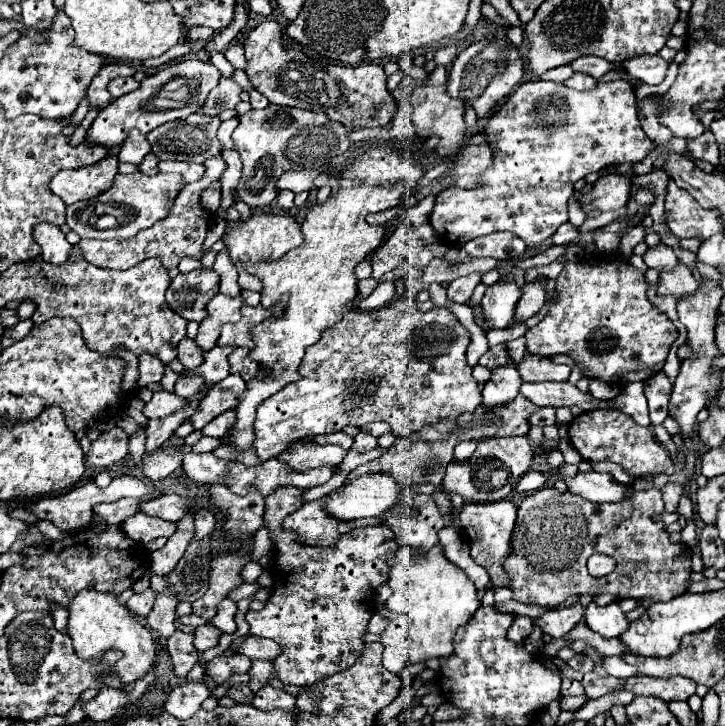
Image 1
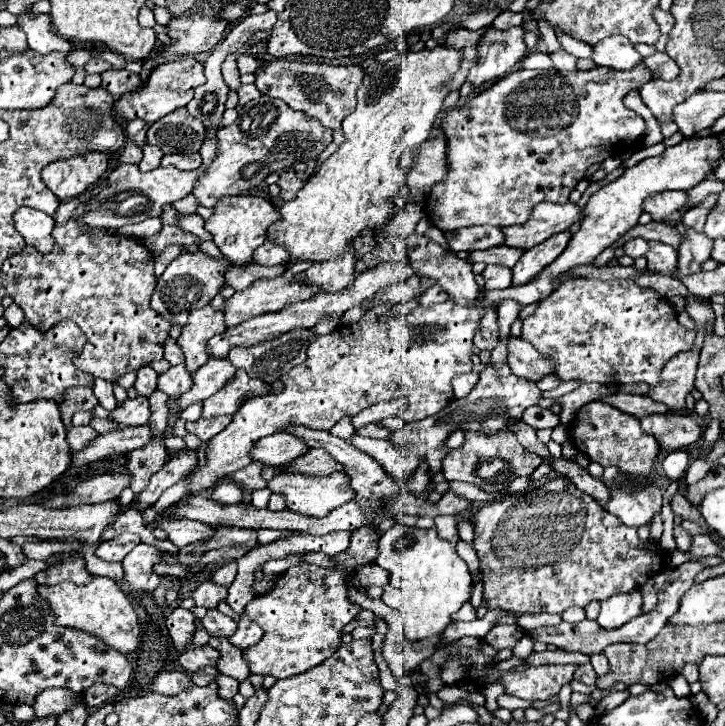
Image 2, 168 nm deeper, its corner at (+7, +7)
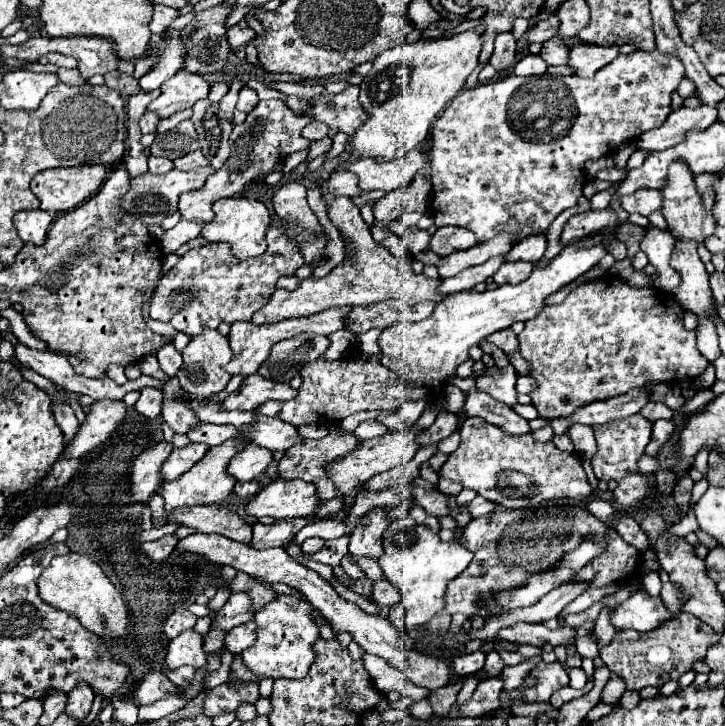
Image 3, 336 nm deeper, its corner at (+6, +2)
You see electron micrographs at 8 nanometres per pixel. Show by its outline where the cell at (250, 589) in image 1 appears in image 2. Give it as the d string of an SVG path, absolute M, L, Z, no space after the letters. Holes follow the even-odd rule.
M204 581L192 595L194 603L206 609L218 609L218 603L226 599L226 587L214 585L210 581Z

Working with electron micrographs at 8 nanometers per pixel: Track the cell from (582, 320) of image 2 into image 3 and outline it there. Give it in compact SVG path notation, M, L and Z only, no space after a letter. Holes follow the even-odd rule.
M599 278L575 288L561 304L545 306L537 318L525 322L525 330L519 334L519 350L531 362L533 378L539 388L531 392L533 404L541 418L565 418L573 410L587 402L601 398L613 398L629 392L631 388L643 388L651 380L679 382L695 380L705 368L707 358L695 346L695 334L683 328L683 310L669 296L659 296L655 288L631 288L617 278Z

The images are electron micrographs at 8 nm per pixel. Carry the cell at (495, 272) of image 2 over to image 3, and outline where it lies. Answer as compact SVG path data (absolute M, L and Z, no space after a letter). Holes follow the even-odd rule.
M505 262L495 274L493 274L493 280L495 284L505 284L505 282L521 282L529 276L529 270L533 270L533 264L527 264L527 262Z

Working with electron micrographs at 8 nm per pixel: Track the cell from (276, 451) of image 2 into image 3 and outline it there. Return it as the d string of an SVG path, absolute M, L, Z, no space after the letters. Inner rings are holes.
M245 446L231 462L229 462L229 474L237 480L253 480L261 474L265 474L267 466L273 462L273 452L263 450L261 446Z

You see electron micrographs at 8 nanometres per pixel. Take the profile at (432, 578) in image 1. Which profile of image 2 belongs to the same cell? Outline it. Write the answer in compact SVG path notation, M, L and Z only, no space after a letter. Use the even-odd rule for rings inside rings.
M394 523L394 527L380 537L376 563L390 573L390 585L404 591L406 599L400 617L410 641L442 633L452 621L452 613L470 599L472 577L468 565L458 557L452 543L436 535L436 529L418 529Z

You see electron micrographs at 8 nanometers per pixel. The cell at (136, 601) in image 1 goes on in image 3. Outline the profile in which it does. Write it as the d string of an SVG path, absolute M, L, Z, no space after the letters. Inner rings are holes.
M169 534L169 536L163 536L163 538L155 540L155 542L145 542L145 544L141 544L141 552L143 552L151 562L161 564L165 558L169 558L169 554L173 552L175 544L177 544L177 538Z

